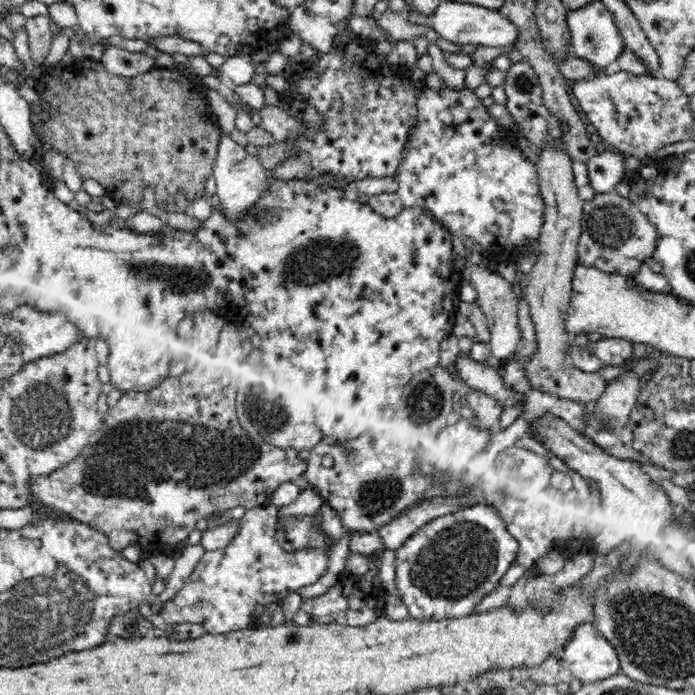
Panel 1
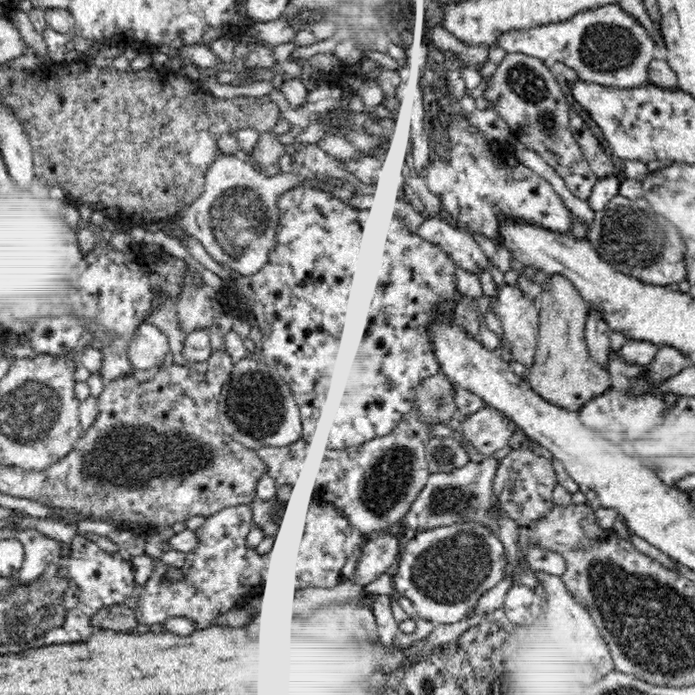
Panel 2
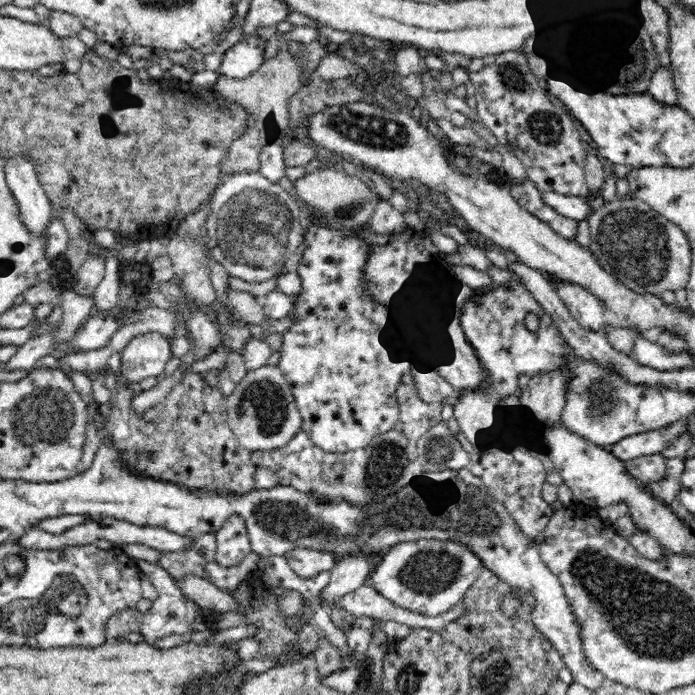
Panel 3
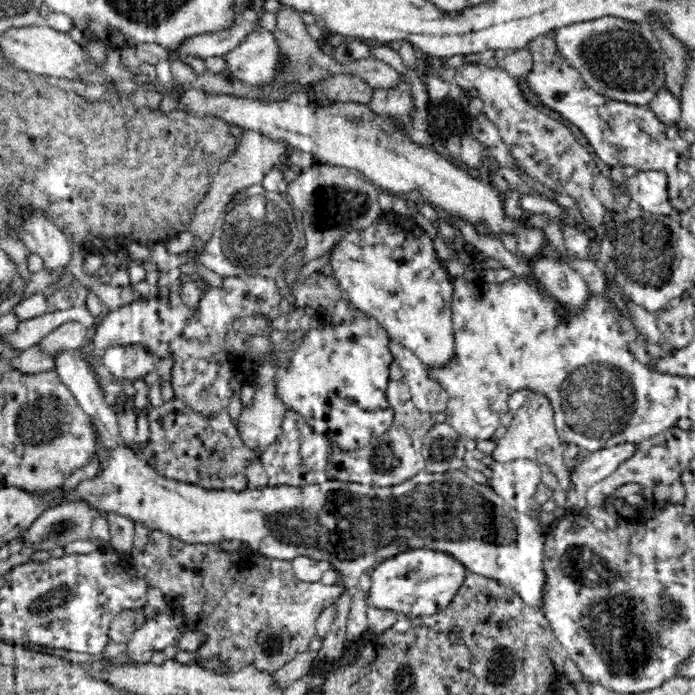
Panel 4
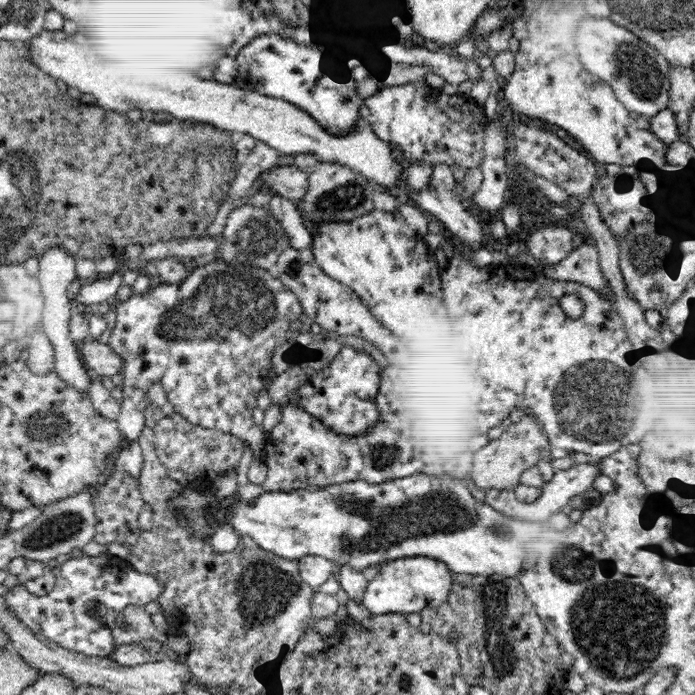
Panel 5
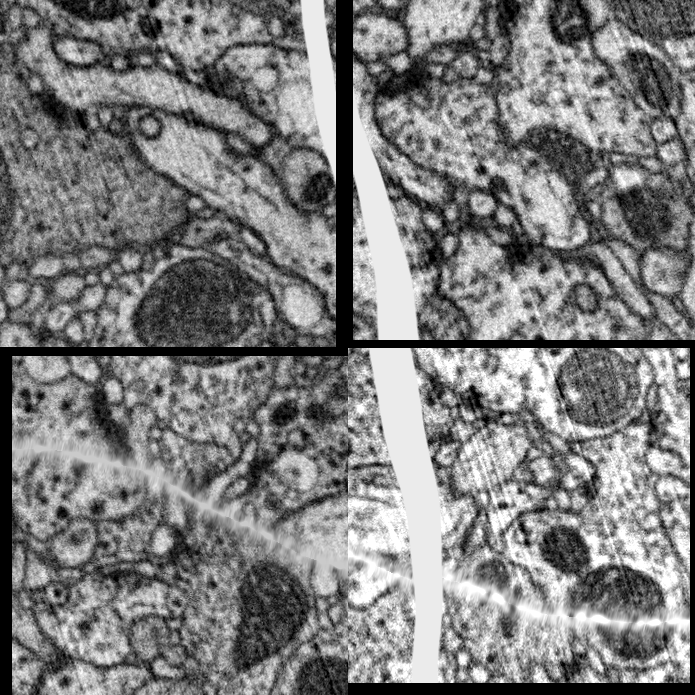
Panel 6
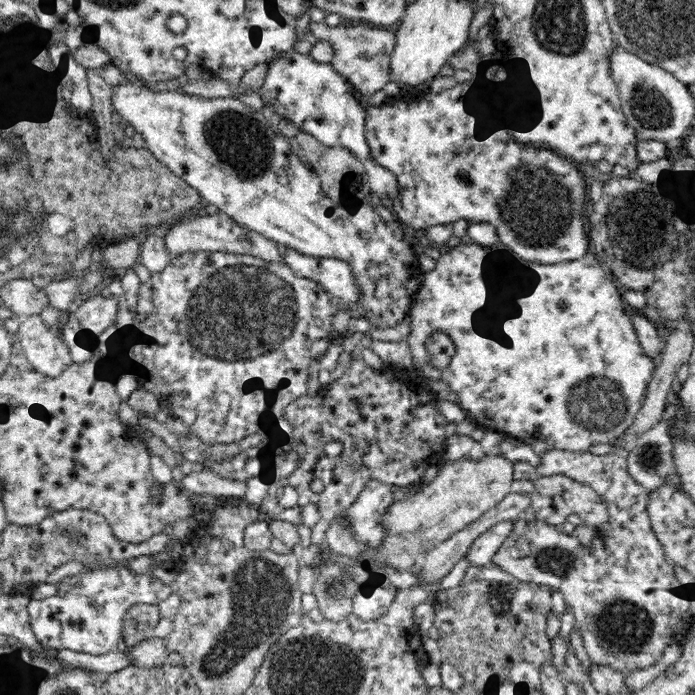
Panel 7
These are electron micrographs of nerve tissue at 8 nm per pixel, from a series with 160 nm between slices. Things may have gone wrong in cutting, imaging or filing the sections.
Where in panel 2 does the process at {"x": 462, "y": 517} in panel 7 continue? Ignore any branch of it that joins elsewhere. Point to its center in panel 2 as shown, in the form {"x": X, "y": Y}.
{"x": 563, "y": 373}

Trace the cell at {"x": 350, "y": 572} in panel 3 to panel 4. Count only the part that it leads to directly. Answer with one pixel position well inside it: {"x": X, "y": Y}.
{"x": 250, "y": 610}

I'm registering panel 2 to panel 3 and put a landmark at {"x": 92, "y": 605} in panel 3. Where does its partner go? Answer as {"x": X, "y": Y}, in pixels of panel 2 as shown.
{"x": 81, "y": 603}

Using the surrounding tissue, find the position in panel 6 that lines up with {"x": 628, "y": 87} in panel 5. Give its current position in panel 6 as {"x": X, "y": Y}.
{"x": 632, "y": 76}

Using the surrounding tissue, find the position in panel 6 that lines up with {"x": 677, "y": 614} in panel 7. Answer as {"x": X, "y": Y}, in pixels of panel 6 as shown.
{"x": 675, "y": 599}

